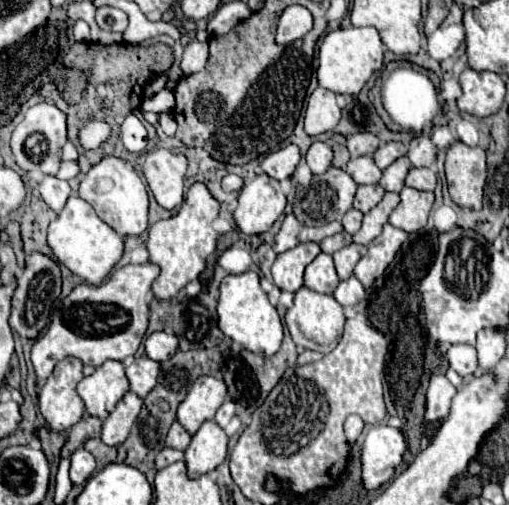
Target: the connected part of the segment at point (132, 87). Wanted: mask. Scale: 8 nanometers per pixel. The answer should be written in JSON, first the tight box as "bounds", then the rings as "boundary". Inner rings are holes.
{"bounds":[41,43,173,127],"boundary":[[[75,43],[71,51],[65,55],[63,63],[71,69],[89,71],[89,87],[85,91],[85,97],[79,105],[69,105],[57,91],[53,83],[47,83],[41,87],[41,95],[45,99],[53,99],[55,105],[67,115],[69,125],[83,125],[89,119],[101,119],[109,123],[111,127],[119,127],[123,123],[123,117],[129,113],[135,113],[141,105],[143,83],[155,75],[155,69],[151,65],[159,65],[159,71],[165,71],[173,63],[173,49],[165,43],[155,45],[131,45],[131,43],[117,43],[117,45],[101,45],[101,43]]]}

